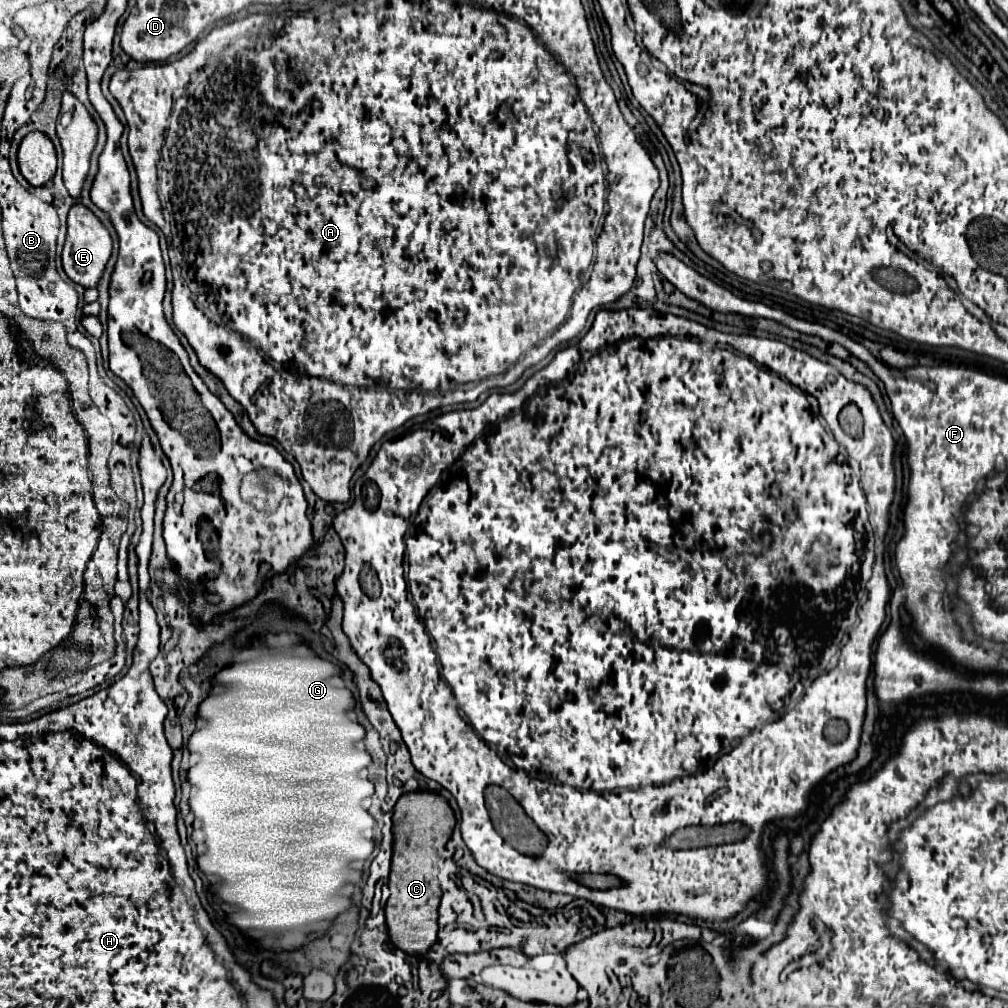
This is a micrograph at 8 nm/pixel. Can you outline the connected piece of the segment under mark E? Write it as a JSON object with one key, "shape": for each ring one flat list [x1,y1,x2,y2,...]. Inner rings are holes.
{"shape":[[81,202,73,204,73,208,69,210,69,216,67,216,67,236,65,236,65,246,63,246,65,274,73,282,77,282,85,288,97,286,109,256,111,256,111,236,109,236,107,228,101,224,101,220,87,206,83,206]]}

